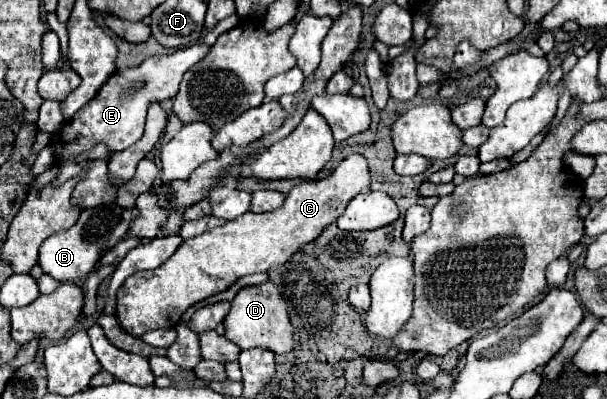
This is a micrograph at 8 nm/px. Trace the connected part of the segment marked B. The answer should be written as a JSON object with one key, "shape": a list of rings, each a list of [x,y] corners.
{"shape":[[[107,203],[107,205],[83,209],[73,227],[53,233],[41,245],[39,265],[41,265],[43,273],[51,275],[59,283],[83,279],[85,275],[89,275],[97,267],[99,259],[129,233],[129,223],[133,217],[135,217],[135,209],[123,209],[117,203]]]}

